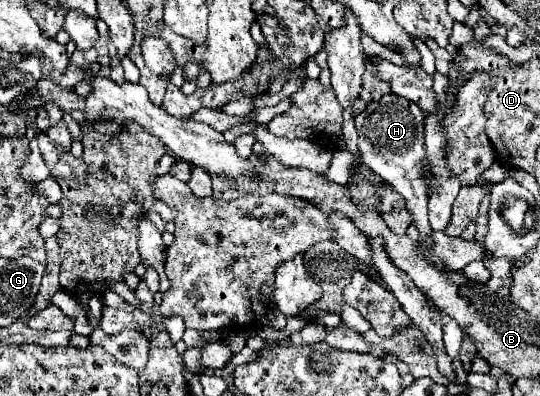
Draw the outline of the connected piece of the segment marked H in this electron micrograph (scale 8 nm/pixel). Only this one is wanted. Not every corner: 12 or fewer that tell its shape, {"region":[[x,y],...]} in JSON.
{"region":[[383,95],[355,117],[361,161],[431,239],[423,109]]}

